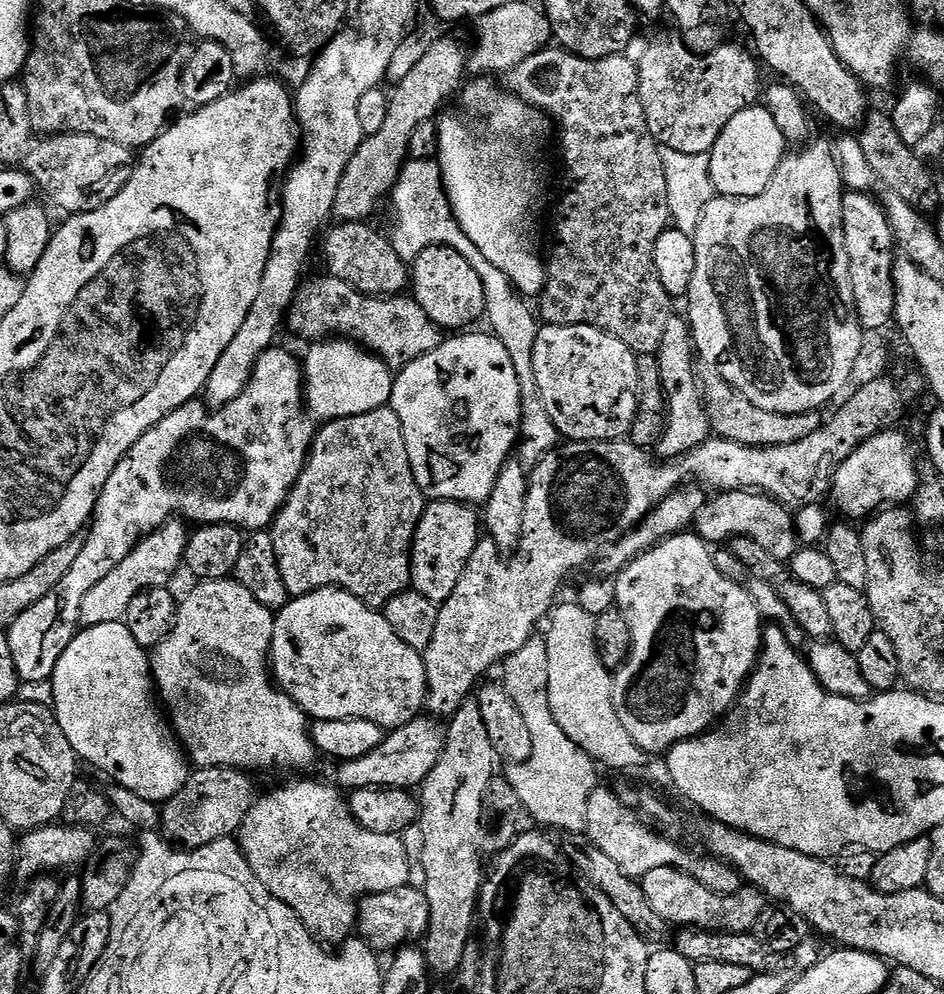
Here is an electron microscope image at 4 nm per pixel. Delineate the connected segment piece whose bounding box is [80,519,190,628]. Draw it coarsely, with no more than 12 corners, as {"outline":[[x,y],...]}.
{"outline":[[155,528],[82,598],[81,625],[123,621],[181,571],[190,532]]}

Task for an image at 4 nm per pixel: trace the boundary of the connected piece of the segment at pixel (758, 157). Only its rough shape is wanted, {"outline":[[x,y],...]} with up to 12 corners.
{"outline":[[762,104],[731,118],[709,153],[713,189],[757,197],[788,141]]}

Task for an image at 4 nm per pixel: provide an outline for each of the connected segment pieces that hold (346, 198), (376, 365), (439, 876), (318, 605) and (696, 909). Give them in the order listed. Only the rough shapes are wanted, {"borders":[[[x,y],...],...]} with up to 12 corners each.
{"borders":[[[433,42],[391,89],[382,130],[342,174],[332,216],[368,222],[422,122],[461,91],[469,53]],[[347,338],[311,345],[305,399],[322,422],[385,407],[393,369]],[[476,698],[418,789],[422,951],[458,971],[486,879],[498,772]],[[343,588],[275,613],[270,671],[313,721],[425,711],[424,657]],[[679,868],[642,877],[651,908],[680,928],[752,932],[751,886],[723,896]]]}

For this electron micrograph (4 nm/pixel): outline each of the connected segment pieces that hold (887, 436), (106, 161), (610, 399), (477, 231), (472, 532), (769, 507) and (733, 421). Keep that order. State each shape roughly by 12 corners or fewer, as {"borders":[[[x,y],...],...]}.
{"borders":[[[879,432],[836,472],[830,496],[867,517],[915,497],[912,448]],[[81,132],[33,143],[22,168],[79,214],[133,163],[122,142]],[[544,324],[534,382],[565,441],[623,440],[636,353],[589,324]],[[492,80],[439,121],[453,217],[517,292],[548,282],[532,155],[550,120]],[[429,499],[412,543],[412,583],[441,605],[482,538],[482,516]],[[755,490],[722,492],[696,516],[716,546],[754,538],[791,561],[798,533],[791,511]],[[718,370],[702,376],[710,426],[751,448],[790,446],[824,425],[819,411],[774,414]]]}

